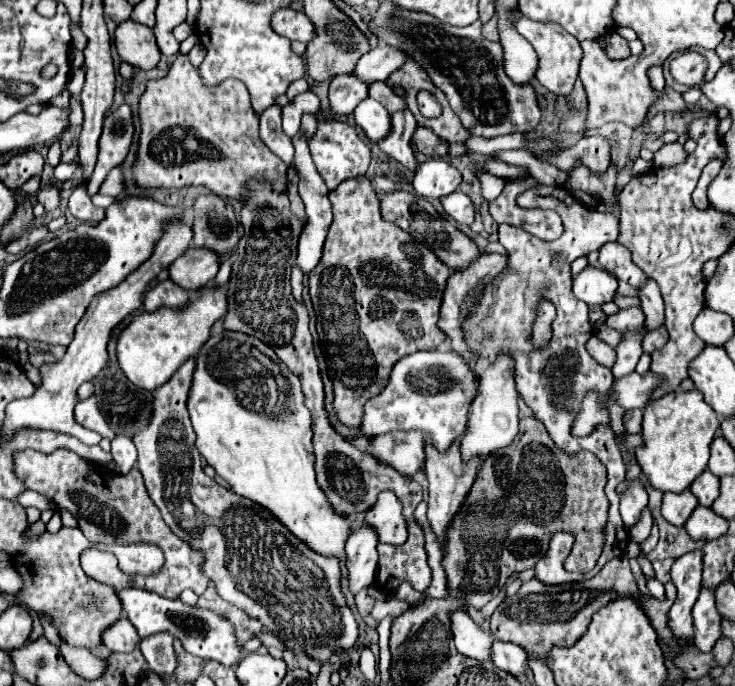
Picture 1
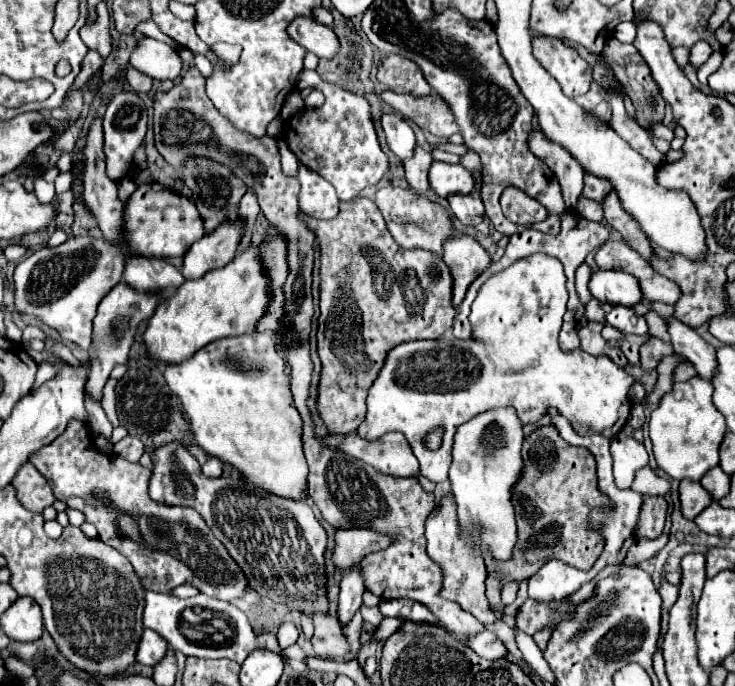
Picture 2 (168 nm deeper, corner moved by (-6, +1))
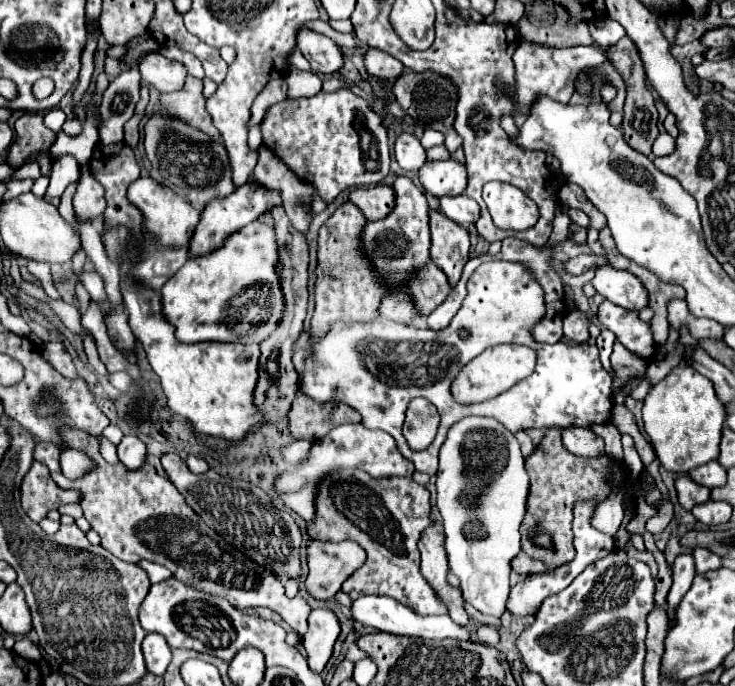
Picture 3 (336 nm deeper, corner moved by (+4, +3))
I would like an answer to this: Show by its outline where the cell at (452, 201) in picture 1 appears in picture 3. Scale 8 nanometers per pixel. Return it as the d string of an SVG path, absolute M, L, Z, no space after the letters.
M466 195L442 197L442 199L440 199L440 209L442 209L442 213L444 213L448 219L452 219L452 221L464 225L464 227L476 223L478 217L480 217L480 207L478 207L478 203L474 203L474 201L472 201L470 197L466 197Z

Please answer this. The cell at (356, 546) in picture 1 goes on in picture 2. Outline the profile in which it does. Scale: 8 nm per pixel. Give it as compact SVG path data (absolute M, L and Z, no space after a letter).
M360 565L352 567L348 573L344 573L340 583L340 603L338 603L338 617L340 623L346 625L356 609L362 605L362 593L366 591L364 577Z

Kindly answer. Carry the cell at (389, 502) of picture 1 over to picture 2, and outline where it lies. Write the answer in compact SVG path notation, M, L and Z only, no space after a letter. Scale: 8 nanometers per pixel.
M342 529L336 531L336 549L334 549L334 563L340 571L346 571L354 565L358 565L364 555L372 551L386 549L392 543L390 535L372 531L372 529Z

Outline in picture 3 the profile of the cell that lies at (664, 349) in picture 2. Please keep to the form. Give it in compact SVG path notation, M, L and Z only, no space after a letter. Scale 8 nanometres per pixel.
M616 341L612 357L610 357L610 365L612 365L612 373L614 373L612 385L622 387L626 381L630 381L630 377L642 375L648 367L648 361L634 357L632 353L628 353L628 349L624 345L618 345L618 341Z

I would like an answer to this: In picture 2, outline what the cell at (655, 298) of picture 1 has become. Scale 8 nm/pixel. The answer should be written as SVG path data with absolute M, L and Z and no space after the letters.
M674 315L668 317L666 323L674 351L690 359L702 379L712 379L716 369L716 349L710 347L696 331L688 329L688 325L680 323Z

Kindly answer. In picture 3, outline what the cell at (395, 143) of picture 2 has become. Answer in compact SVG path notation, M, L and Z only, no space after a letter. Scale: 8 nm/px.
M402 133L396 139L394 151L398 165L408 173L418 173L420 167L426 163L426 149L420 145L420 141L414 135Z

